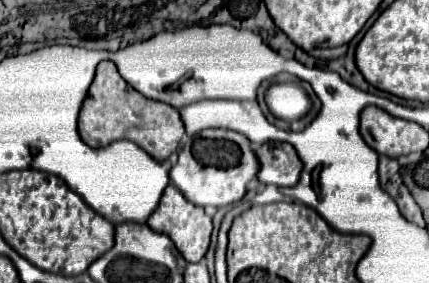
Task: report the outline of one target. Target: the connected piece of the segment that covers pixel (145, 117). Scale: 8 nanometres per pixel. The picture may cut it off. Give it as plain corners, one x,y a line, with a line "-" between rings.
105,60
97,66
95,80
79,114
79,136
83,142
87,142
87,146
103,148
115,140
131,140
155,160
167,160
177,150
183,134
183,122
173,106
149,100
139,94
119,76
113,62

